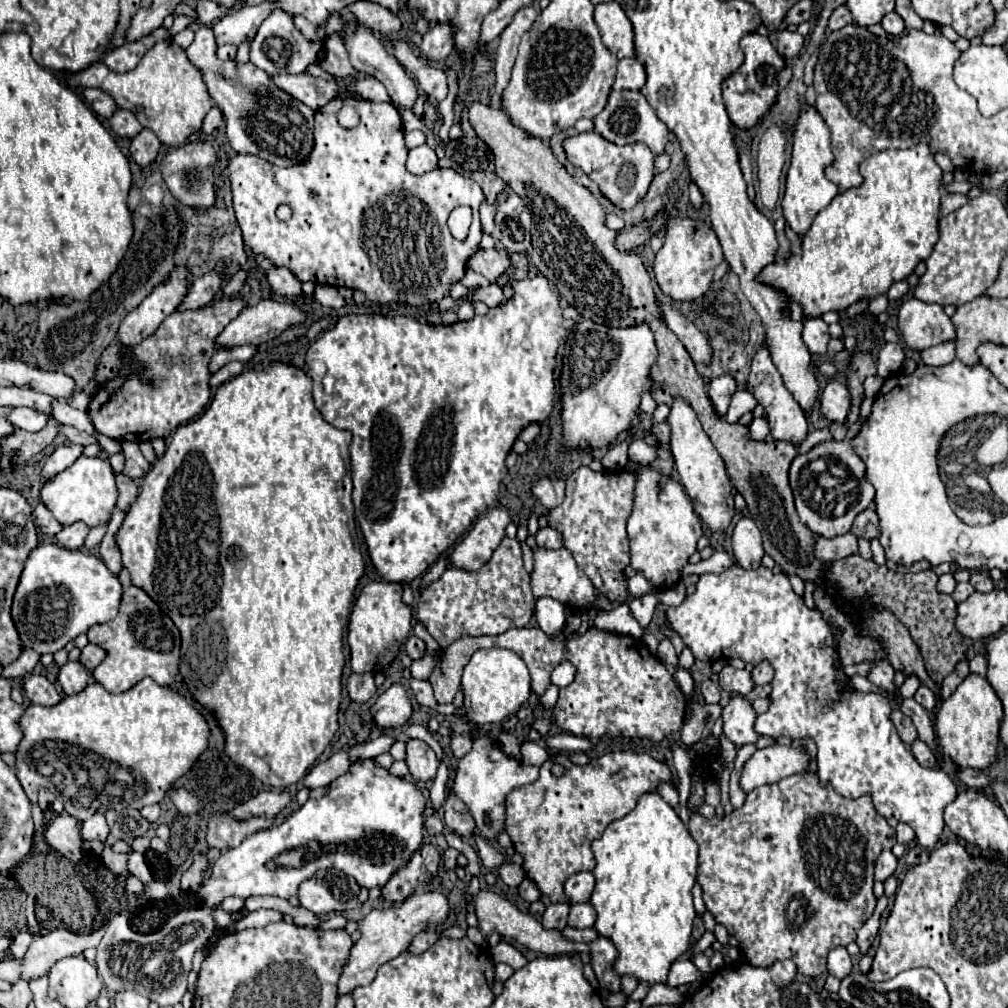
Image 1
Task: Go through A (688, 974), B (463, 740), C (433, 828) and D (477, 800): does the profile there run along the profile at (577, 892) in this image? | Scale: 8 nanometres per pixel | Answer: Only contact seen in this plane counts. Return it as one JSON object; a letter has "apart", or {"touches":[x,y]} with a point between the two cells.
{"A":"apart","B":"apart","C":"apart","D":"apart"}

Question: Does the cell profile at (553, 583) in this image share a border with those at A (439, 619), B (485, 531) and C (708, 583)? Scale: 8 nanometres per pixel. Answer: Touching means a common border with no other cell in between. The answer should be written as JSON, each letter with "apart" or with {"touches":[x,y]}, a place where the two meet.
{"A":{"touches":[531,587]},"B":"apart","C":"apart"}

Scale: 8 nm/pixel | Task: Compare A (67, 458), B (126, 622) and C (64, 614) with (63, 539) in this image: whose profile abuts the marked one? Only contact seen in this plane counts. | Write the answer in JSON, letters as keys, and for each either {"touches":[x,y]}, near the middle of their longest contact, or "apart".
{"A":"apart","B":"apart","C":{"touches":[67,548]}}

